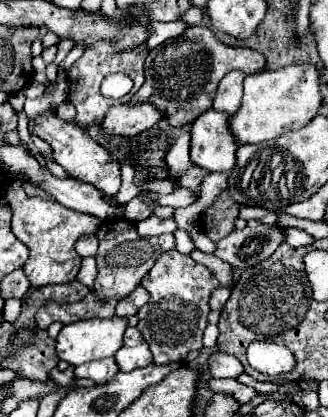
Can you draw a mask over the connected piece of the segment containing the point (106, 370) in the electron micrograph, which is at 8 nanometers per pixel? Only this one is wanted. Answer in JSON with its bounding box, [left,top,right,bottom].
[74,358,118,384]

